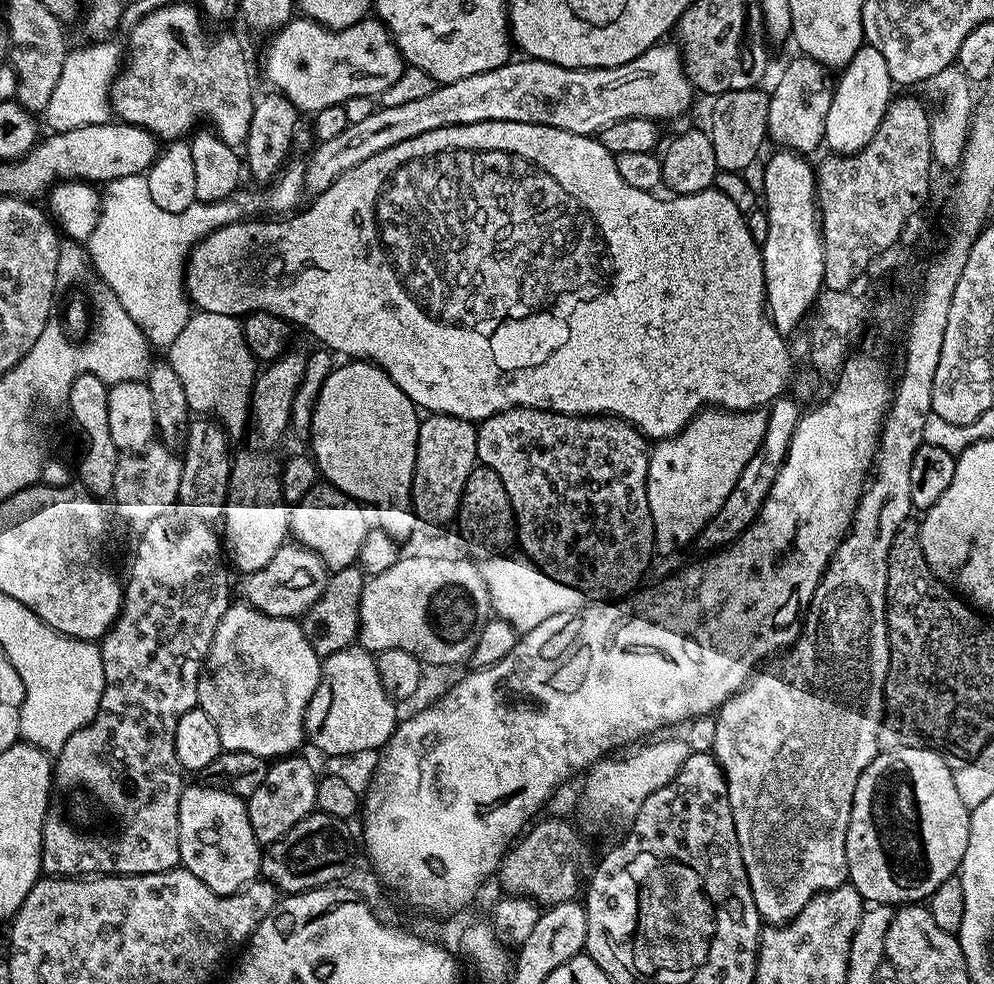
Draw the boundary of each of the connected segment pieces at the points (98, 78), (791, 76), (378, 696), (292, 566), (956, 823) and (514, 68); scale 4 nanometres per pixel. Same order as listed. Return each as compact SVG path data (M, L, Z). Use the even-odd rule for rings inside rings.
M112 42L84 47L88 48L81 52L73 51L69 55L62 70L62 78L58 78L58 86L54 86L54 94L50 94L50 102L44 108L42 116L48 119L49 129L65 132L78 126L106 124L113 119L110 85L117 67L116 48Z
M797 55L797 60L792 60L784 68L784 73L780 76L780 81L776 84L776 89L770 92L768 102L768 130L767 135L771 143L776 143L781 149L790 152L809 154L816 147L824 144L824 131L826 130L826 114L830 110L832 101L833 81L828 81L829 69L816 60L811 60L809 56Z
M351 646L323 657L320 665L320 681L306 706L304 715L304 738L325 757L348 756L360 750L380 750L394 734L398 723L397 701L386 694L382 680L378 678L376 658L365 648Z
M286 542L266 567L241 577L239 597L270 617L295 619L304 615L317 602L329 577L328 568L313 551L295 542Z
M889 748L877 751L875 758L866 766L866 770L858 778L858 786L854 790L852 809L850 810L850 822L846 830L846 862L848 863L848 880L863 896L865 901L873 905L887 904L889 906L903 906L913 902L927 901L928 897L946 882L946 878L957 875L960 871L960 863L966 854L966 842L970 838L970 810L958 798L958 786L953 769L948 769L948 764L943 755L935 748Z
M658 43L638 54L638 58L613 68L567 68L554 62L519 58L494 70L433 87L433 92L425 96L380 108L361 120L353 119L342 134L319 141L312 161L307 161L305 181L316 180L320 190L329 188L358 162L398 142L406 142L406 138L455 124L501 120L541 124L579 136L592 136L626 118L646 118L653 122L672 120L691 106L694 89L684 72L684 58L679 47L668 43Z

